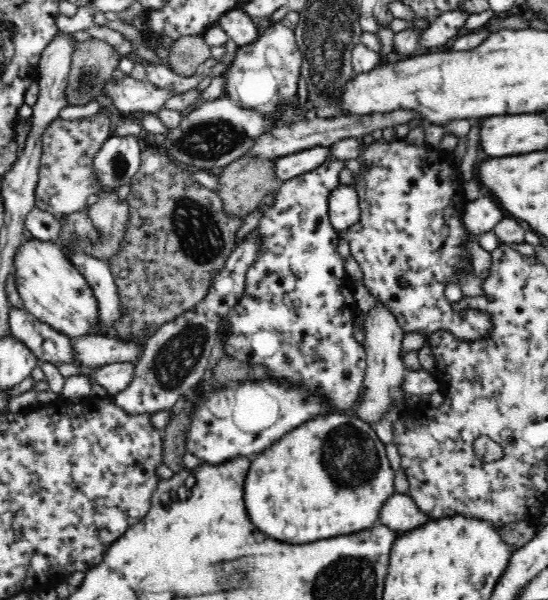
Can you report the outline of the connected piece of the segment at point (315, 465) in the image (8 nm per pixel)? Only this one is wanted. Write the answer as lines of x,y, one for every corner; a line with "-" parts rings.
318,416
286,433
278,443
252,457
251,461
244,485
246,511
262,533
278,541
310,543
336,535
356,533
370,525
373,527
386,501
396,494
395,473
386,456
385,444
376,436
373,426
355,416

